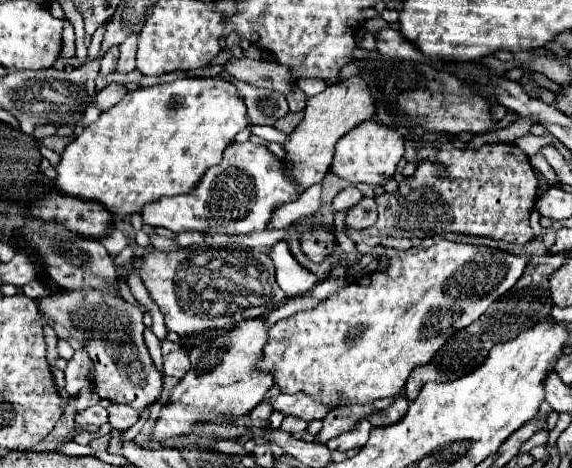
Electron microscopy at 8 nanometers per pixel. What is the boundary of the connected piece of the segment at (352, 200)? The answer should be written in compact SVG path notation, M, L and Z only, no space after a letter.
M346 187L346 189L342 189L342 191L334 197L334 209L336 209L336 211L350 209L350 207L354 207L360 199L362 199L362 191L360 191L358 187Z

